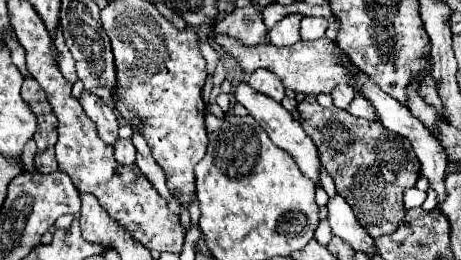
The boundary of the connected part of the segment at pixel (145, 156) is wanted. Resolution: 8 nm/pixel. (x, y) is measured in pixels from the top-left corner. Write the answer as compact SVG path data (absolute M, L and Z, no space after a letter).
M133 130L133 138L131 138L131 140L133 140L135 148L137 148L137 166L139 166L139 170L147 176L147 180L151 180L151 184L155 186L155 190L167 200L169 210L179 216L181 206L179 206L179 202L171 196L171 192L169 192L167 184L165 184L163 170L159 168L159 164L155 164L153 156L151 156L151 148L149 148L149 144L147 144L143 132L141 132L141 130Z

